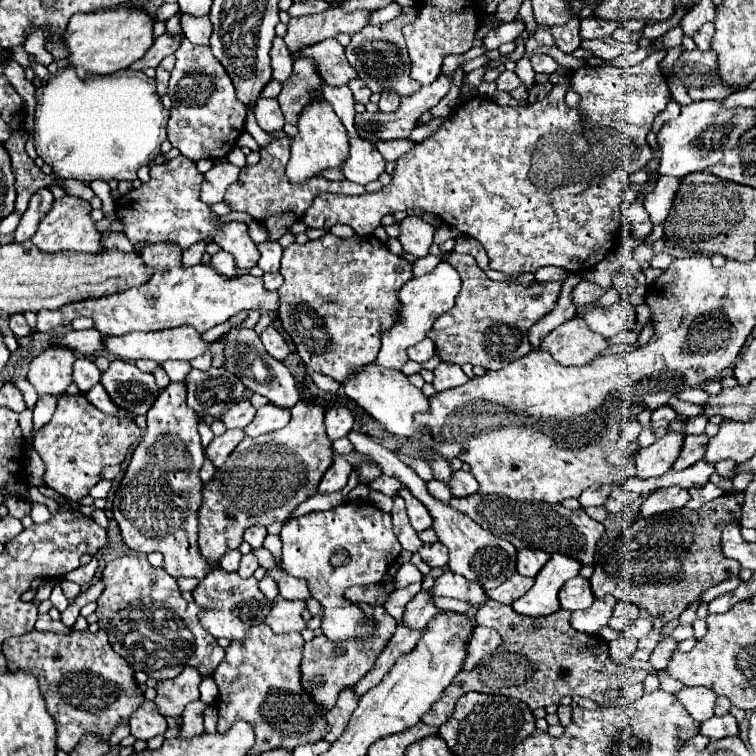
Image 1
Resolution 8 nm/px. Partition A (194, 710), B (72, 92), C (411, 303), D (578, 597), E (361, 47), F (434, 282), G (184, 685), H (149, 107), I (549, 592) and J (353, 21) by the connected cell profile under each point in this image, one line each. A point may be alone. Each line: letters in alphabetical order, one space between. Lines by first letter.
A
B H
C F
D
E
G
I
J

